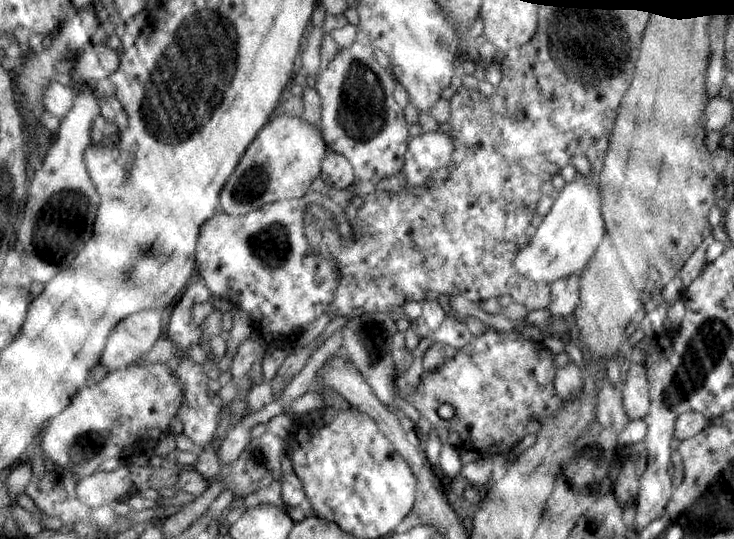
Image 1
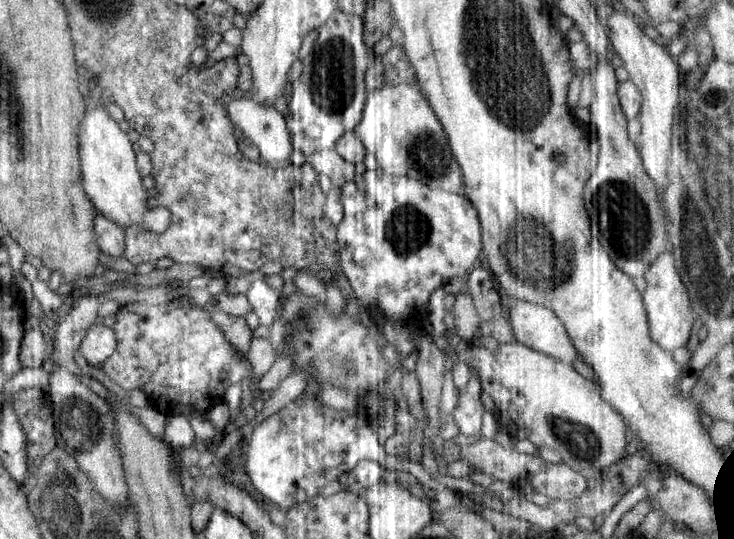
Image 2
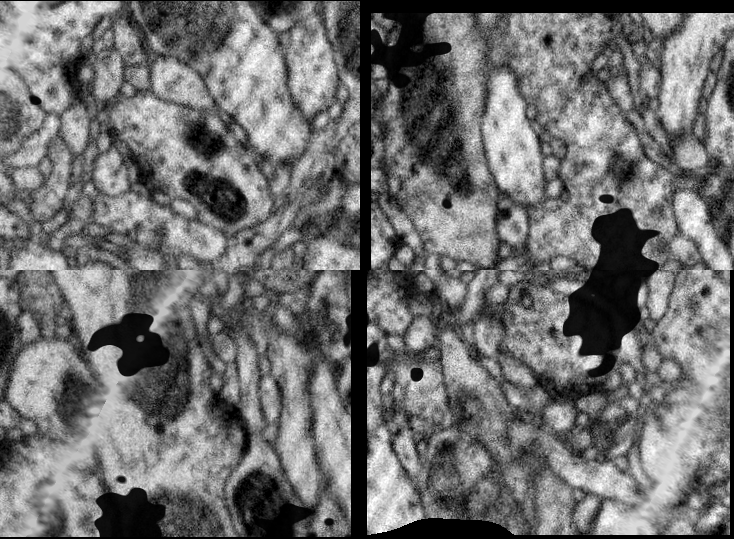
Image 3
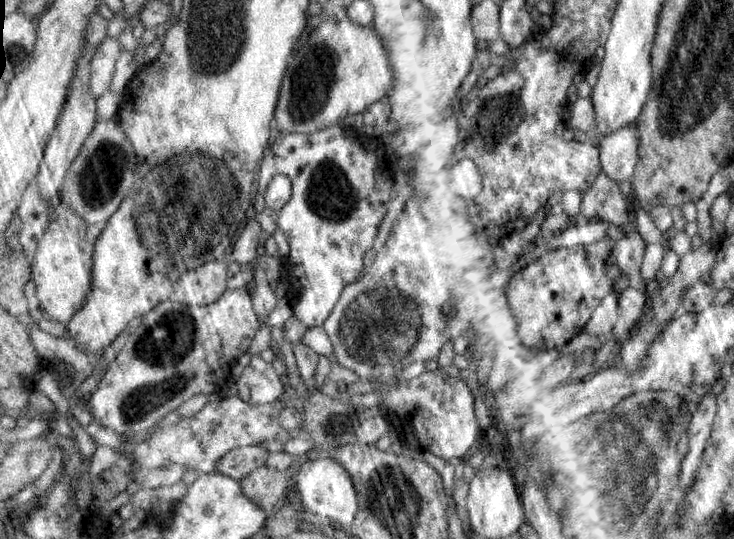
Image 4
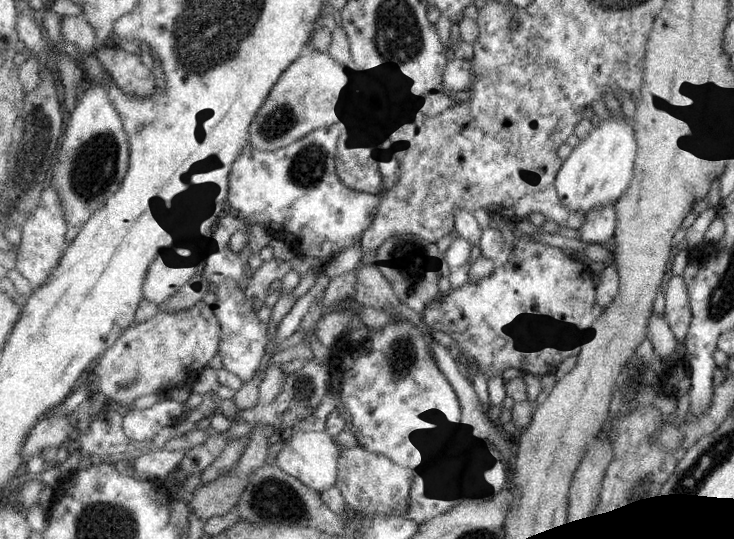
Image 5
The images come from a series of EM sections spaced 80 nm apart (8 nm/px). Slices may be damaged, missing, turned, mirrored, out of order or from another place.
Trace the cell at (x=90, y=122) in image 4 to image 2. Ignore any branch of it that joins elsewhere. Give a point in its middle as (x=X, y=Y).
(x=651, y=70)

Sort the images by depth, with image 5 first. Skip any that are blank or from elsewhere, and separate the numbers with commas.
5, 1, 2, 3, 4

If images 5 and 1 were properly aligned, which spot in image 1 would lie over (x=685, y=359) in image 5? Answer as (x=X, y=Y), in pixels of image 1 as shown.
(x=641, y=445)

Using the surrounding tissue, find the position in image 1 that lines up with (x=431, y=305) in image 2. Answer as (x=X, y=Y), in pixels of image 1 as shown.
(x=243, y=325)

